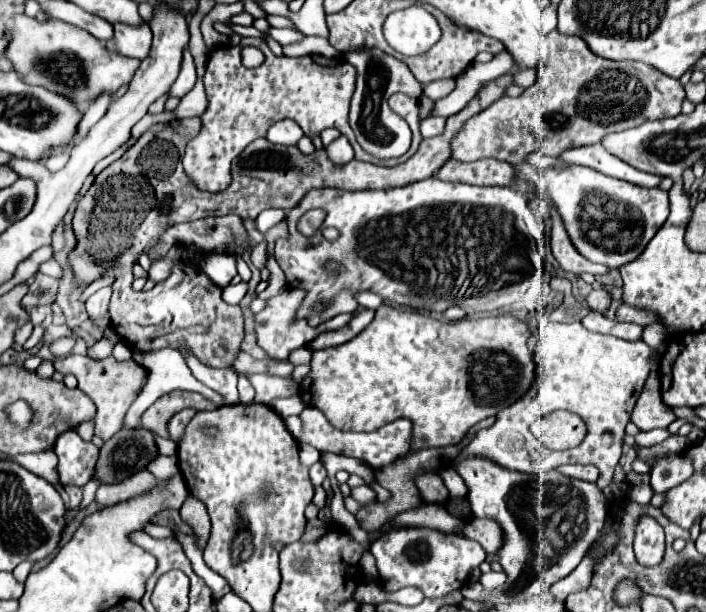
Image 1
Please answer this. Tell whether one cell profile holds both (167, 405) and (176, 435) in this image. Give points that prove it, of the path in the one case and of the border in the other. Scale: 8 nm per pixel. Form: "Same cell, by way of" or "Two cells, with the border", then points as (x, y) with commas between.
Two cells, with the border (169, 438), (169, 435), (167, 435), (167, 425), (170, 421), (170, 418), (174, 416), (176, 412), (179, 412), (184, 408), (195, 408), (199, 411)

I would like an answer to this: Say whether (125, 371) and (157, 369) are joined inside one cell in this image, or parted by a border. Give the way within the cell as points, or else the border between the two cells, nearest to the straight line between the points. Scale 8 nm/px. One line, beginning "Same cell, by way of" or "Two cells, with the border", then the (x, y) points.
Two cells, with the border (133, 359), (137, 363), (140, 363), (144, 368), (147, 368), (147, 382), (141, 389)

